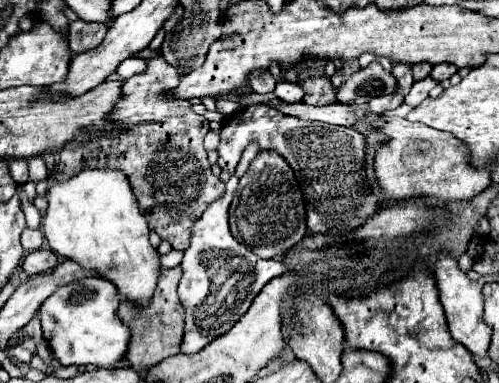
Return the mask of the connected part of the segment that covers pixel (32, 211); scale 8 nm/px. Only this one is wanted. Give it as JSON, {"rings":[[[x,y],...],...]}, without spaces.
{"rings":[[[19,191],[17,195],[19,195],[19,199],[21,199],[21,211],[25,213],[27,227],[37,229],[37,227],[41,225],[41,213],[39,213],[39,209],[27,199],[27,193],[25,193],[25,191]]]}

